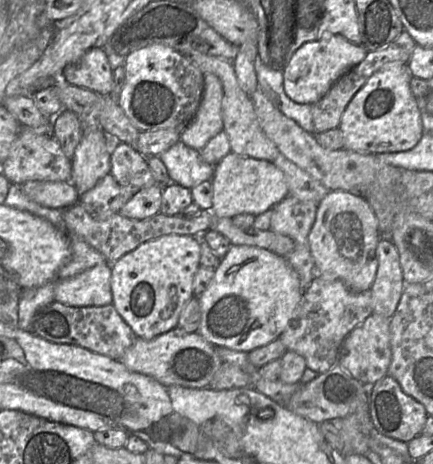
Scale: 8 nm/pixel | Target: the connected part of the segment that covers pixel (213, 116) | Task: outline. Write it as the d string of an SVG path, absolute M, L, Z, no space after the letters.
M213 73L204 74L204 91L194 118L180 134L187 146L201 150L208 141L223 131L223 87Z

